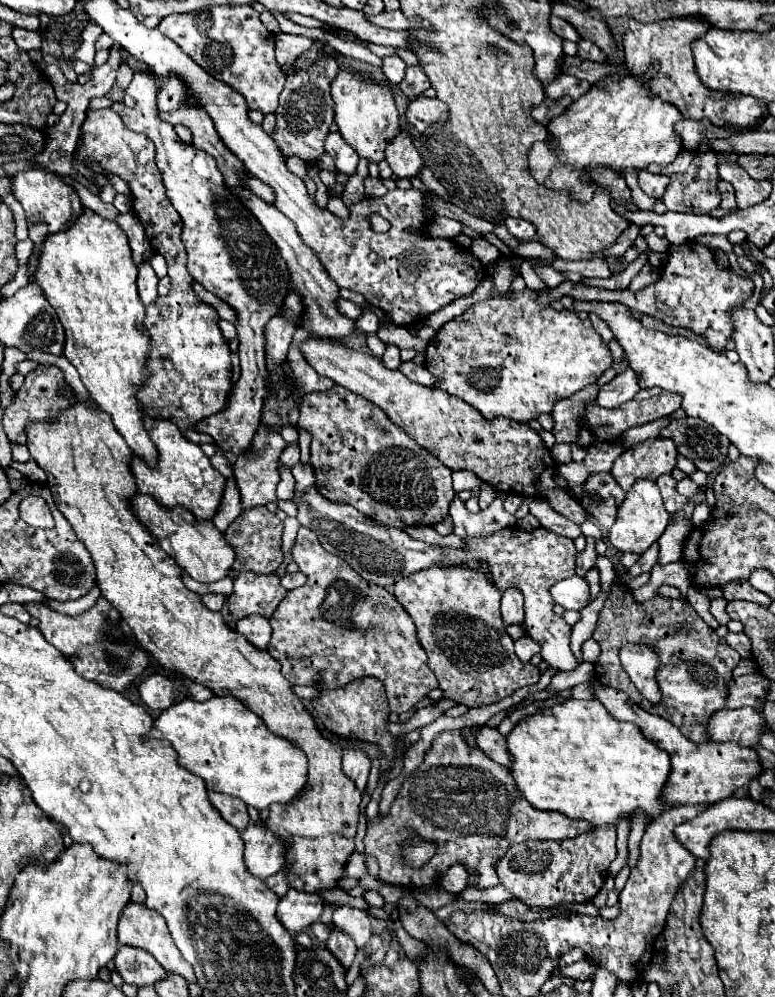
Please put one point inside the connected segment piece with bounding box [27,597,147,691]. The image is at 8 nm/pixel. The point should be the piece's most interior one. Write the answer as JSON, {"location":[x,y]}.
{"location":[81,639]}

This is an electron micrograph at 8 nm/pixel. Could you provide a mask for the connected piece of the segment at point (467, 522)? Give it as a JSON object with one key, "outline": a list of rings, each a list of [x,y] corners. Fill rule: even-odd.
{"outline":[[[455,497],[453,505],[449,507],[449,513],[453,517],[453,533],[457,537],[487,537],[495,531],[501,531],[505,527],[511,527],[513,523],[517,523],[517,519],[505,511],[503,507],[503,499],[495,499],[487,511],[479,511],[479,513],[469,513],[463,505],[463,501],[459,501]]]}

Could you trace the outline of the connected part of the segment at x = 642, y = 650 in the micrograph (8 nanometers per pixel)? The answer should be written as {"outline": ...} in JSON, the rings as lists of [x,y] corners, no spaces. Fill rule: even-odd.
{"outline":[[[625,645],[619,653],[623,669],[629,673],[635,687],[647,697],[651,703],[659,703],[659,689],[655,685],[655,669],[657,669],[657,655],[653,648],[647,645]]]}

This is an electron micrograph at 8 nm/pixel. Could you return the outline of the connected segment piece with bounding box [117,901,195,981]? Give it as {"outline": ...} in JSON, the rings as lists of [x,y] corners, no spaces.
{"outline":[[[127,903],[127,907],[121,911],[119,915],[119,943],[121,945],[131,945],[131,947],[141,947],[145,951],[149,951],[165,971],[169,973],[177,973],[181,977],[185,977],[187,981],[195,981],[193,977],[193,967],[183,959],[181,951],[175,947],[173,939],[169,937],[169,929],[165,925],[165,919],[159,913],[149,911],[143,903]]]}

